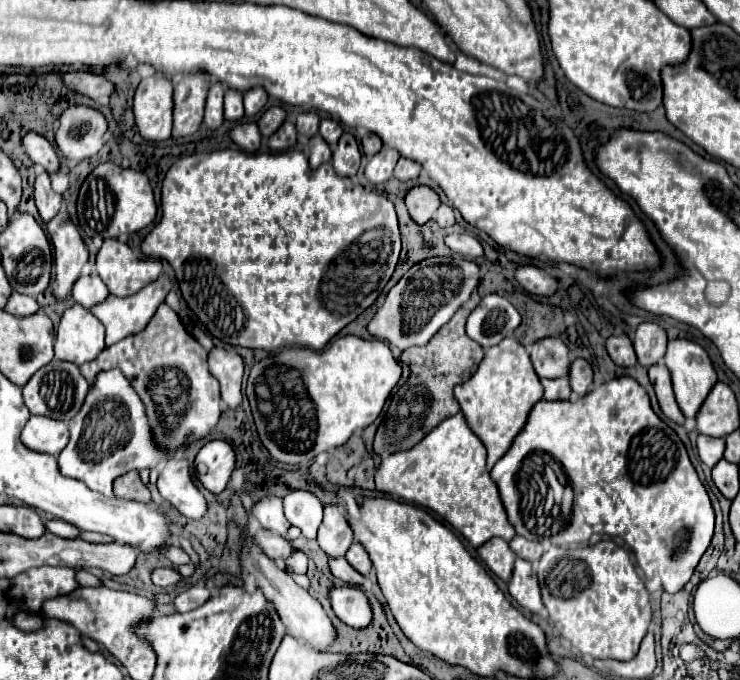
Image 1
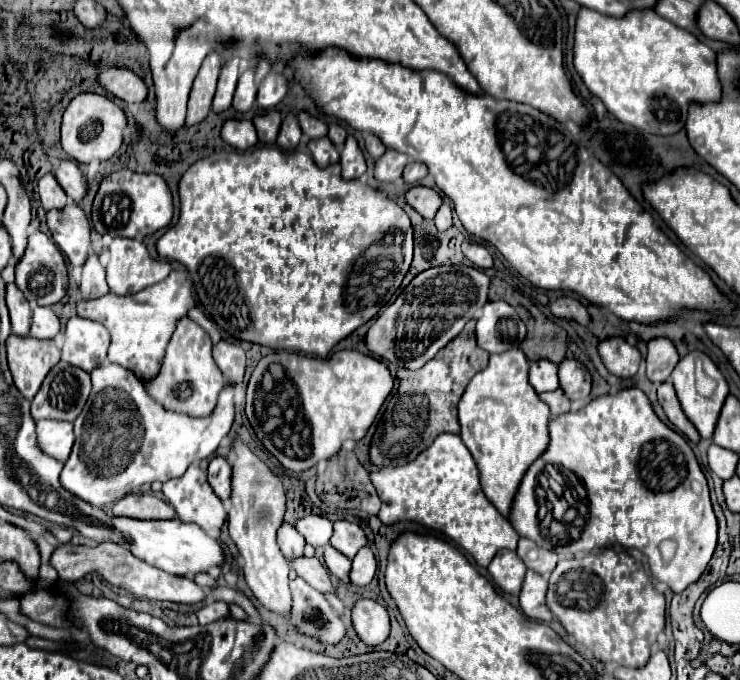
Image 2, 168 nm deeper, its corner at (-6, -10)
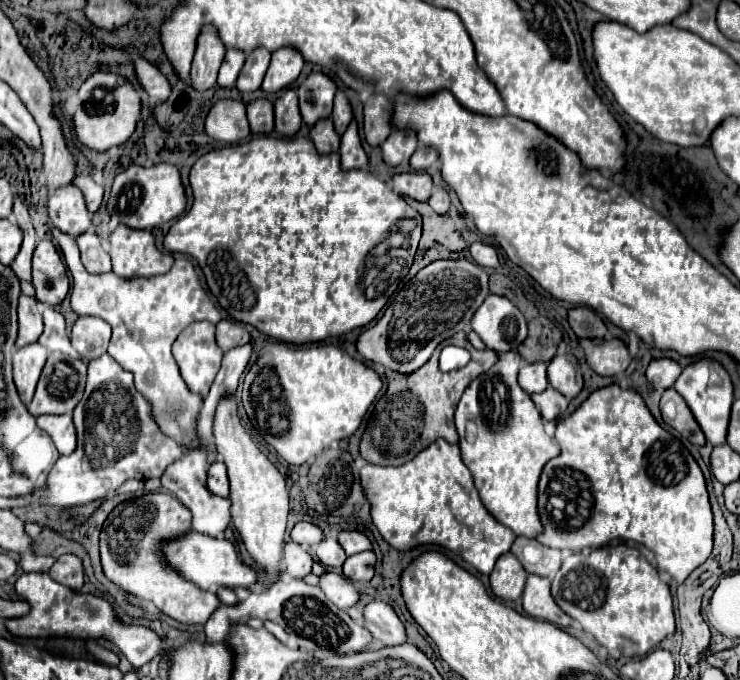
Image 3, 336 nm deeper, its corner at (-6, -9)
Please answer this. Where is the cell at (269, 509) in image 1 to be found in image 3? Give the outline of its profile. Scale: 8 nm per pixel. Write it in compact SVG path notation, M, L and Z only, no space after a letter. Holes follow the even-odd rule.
M285 543L283 561L287 567L287 575L291 575L293 579L303 579L305 575L311 573L313 557L307 551L303 551L301 545L297 543Z

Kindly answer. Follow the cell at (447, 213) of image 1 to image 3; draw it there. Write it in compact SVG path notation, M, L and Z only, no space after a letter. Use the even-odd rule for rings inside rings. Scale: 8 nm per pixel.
M435 189L427 203L433 207L433 211L437 211L437 213L443 215L449 209L449 205L451 205L451 199L449 199L447 189Z

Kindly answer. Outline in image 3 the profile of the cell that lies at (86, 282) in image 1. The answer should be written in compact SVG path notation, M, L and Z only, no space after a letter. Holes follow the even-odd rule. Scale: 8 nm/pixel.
M93 229L81 233L77 237L77 245L81 249L81 261L87 271L111 271L111 259L109 253L101 247L101 239Z

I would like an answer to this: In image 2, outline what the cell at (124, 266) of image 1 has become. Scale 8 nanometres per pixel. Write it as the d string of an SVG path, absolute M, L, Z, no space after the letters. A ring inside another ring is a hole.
M115 238L109 246L111 258L107 264L107 284L117 296L127 296L141 292L161 280L171 272L169 262L153 260L139 240Z

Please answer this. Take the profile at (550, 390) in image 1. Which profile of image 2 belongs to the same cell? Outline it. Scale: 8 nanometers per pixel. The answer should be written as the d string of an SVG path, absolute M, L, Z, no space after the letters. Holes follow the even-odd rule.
M561 390L543 392L543 394L539 394L539 398L551 408L551 414L553 416L561 416L561 414L565 414L565 412L571 410L571 400Z

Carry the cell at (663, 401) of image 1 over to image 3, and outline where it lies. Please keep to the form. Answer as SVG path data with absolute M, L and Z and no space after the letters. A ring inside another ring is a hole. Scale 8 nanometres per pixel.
M669 389L663 393L661 415L669 427L679 431L693 445L705 445L705 435L703 435L699 423L695 421L693 413L689 411L689 405L685 403L685 399L681 399L681 395L675 389Z

